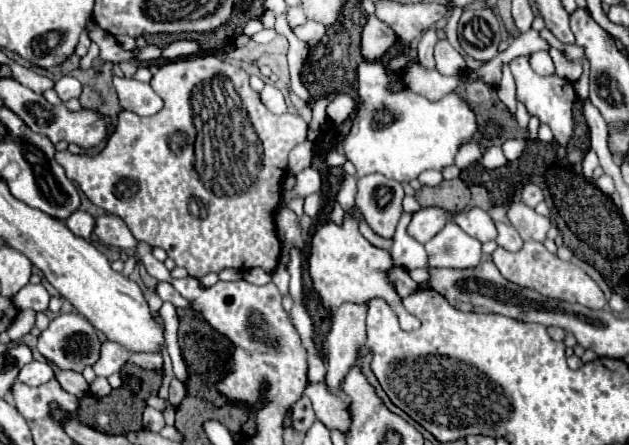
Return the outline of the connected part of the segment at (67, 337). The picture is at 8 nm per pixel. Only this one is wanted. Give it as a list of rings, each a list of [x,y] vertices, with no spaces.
[[[69,312],[69,314],[59,314],[57,318],[51,320],[49,328],[43,330],[37,350],[41,356],[45,356],[49,362],[53,362],[61,370],[73,370],[73,372],[83,372],[83,368],[93,366],[99,360],[99,350],[101,350],[101,340],[97,336],[95,326],[81,314]]]

